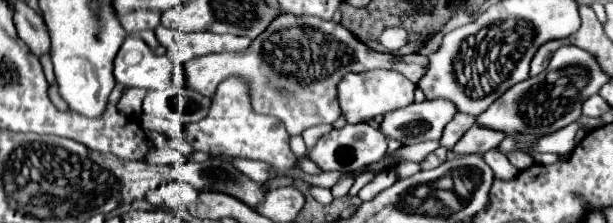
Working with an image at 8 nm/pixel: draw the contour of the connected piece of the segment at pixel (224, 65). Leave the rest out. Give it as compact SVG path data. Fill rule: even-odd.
M276 16L272 20L272 24L256 40L250 40L246 36L214 34L214 32L186 34L186 32L178 32L174 28L164 28L164 26L158 26L154 32L156 32L156 38L160 40L160 44L168 48L170 60L174 60L178 64L186 62L184 64L184 78L186 78L188 88L192 88L204 96L212 96L216 92L218 84L224 82L226 78L230 78L230 76L244 78L248 84L248 90L250 90L250 100L252 100L254 110L260 114L270 114L270 116L280 118L292 136L304 132L310 126L332 124L340 118L342 110L338 104L338 84L348 72L390 68L390 70L404 74L408 80L412 80L416 84L428 66L428 58L422 54L396 56L390 52L384 52L384 54L374 52L364 42L358 42L358 38L354 38L354 34L350 34L350 30L346 30L342 24L326 22L326 20L320 20L314 16Z

